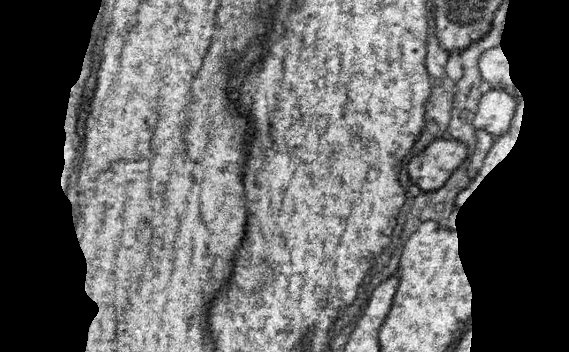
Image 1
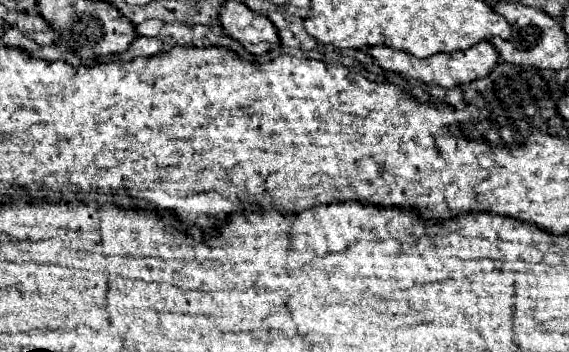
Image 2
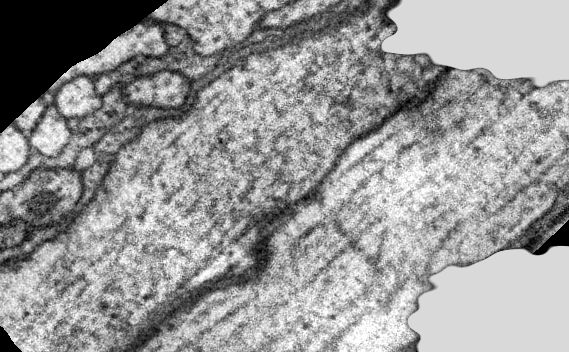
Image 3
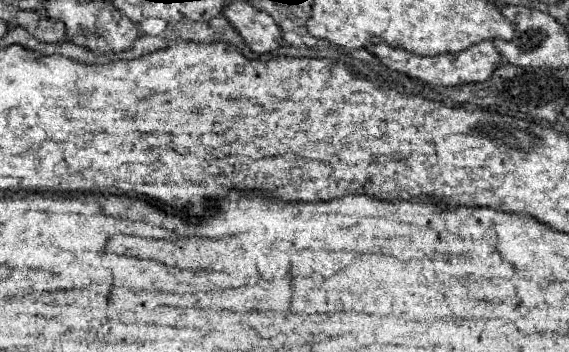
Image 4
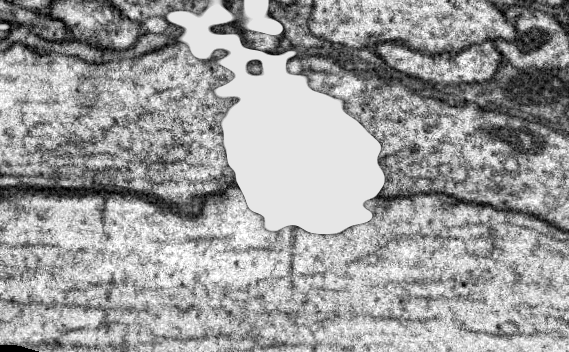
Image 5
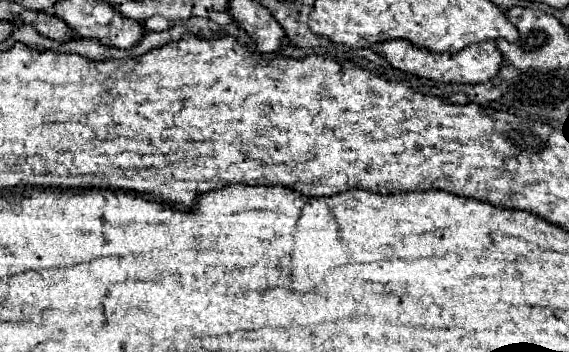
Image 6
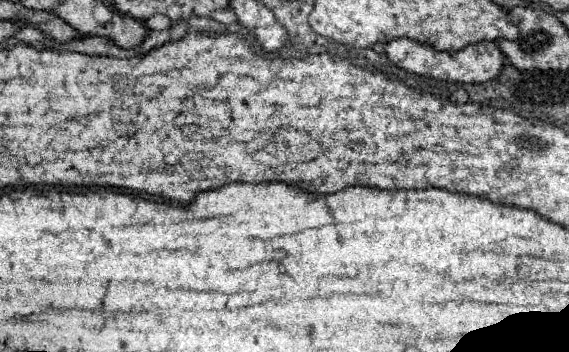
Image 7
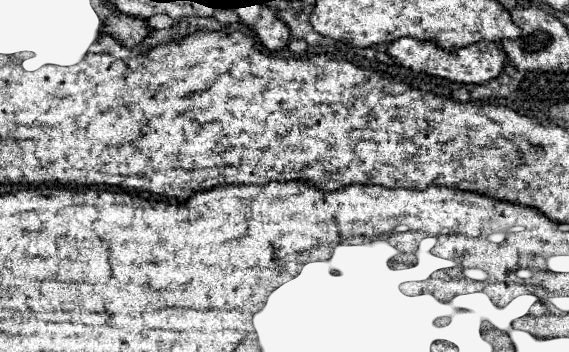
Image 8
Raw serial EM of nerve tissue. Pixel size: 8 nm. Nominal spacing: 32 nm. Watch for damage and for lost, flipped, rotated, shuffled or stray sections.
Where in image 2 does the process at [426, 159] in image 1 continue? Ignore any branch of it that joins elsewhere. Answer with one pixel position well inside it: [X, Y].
[256, 35]

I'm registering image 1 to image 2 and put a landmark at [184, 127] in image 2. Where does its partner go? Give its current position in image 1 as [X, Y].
[350, 86]

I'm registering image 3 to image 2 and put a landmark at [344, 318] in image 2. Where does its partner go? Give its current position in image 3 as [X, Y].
[425, 239]

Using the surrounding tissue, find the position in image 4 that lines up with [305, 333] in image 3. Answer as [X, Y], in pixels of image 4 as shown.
[192, 305]

